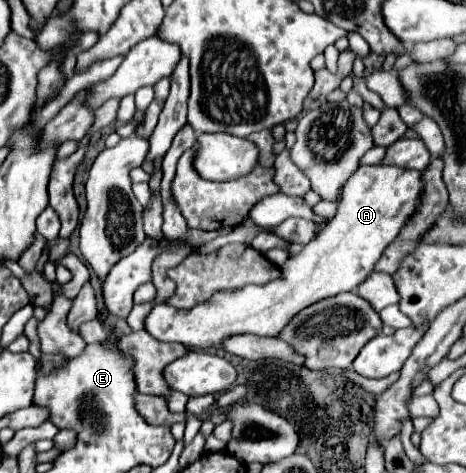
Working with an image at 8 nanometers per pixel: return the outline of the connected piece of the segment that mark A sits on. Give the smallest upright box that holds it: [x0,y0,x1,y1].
[144,166,422,350]

